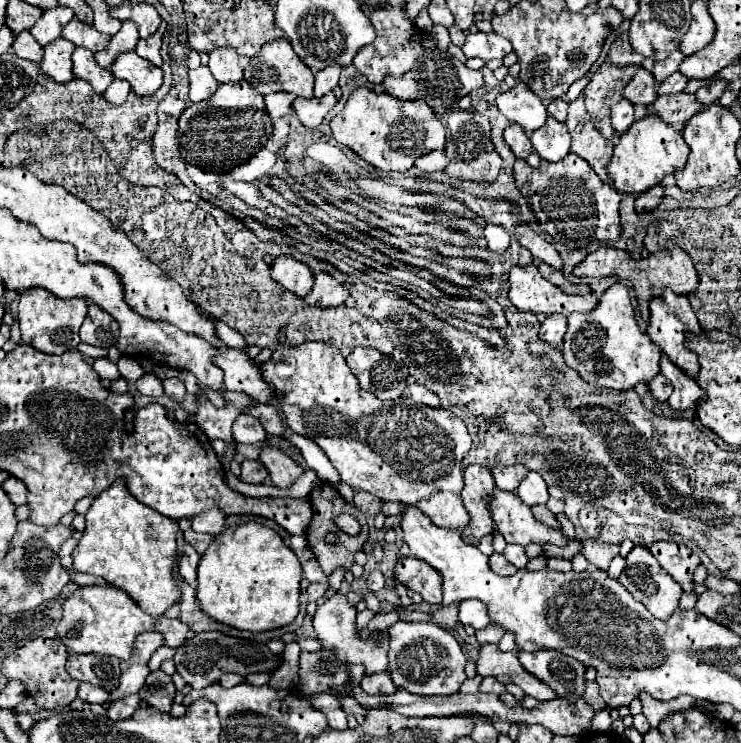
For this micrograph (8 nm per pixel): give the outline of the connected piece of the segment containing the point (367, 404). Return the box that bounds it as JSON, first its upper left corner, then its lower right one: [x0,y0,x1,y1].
[260,342,472,532]

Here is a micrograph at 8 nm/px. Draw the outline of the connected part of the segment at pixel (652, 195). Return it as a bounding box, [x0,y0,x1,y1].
[636,184,664,210]

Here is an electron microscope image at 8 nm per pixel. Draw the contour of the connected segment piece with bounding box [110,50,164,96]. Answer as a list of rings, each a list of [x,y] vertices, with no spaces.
[[[134,50],[122,52],[110,66],[112,74],[120,80],[128,80],[138,96],[152,96],[162,86],[162,68],[150,64]]]

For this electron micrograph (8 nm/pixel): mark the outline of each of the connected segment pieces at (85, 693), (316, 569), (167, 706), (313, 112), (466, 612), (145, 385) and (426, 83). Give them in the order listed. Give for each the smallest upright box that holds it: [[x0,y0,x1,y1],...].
[[78,682,108,704],[302,560,328,582],[138,670,176,712],[292,92,336,128],[458,600,492,630],[136,374,164,396],[384,48,482,108]]

